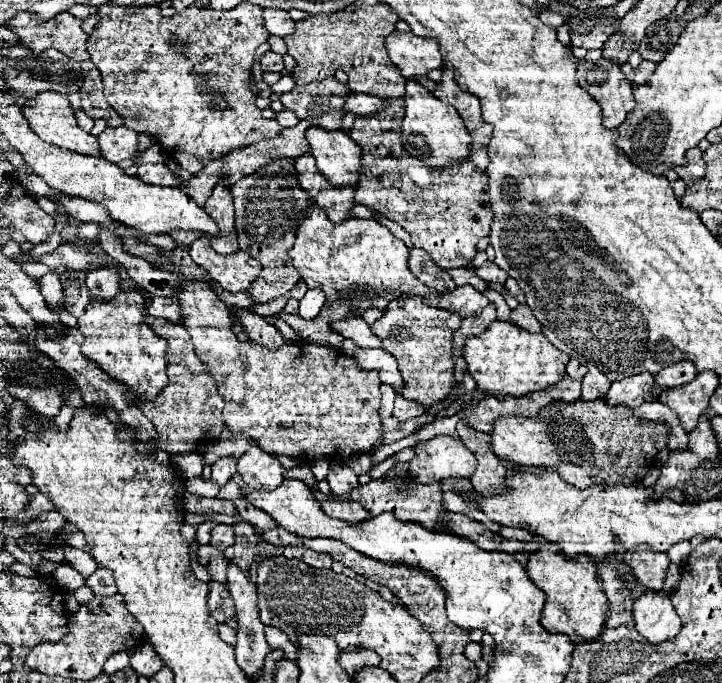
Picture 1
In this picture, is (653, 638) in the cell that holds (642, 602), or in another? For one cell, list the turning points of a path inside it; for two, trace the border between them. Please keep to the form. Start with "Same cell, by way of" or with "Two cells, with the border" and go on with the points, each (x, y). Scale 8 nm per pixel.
Same cell, by way of (649, 619), (649, 631)

